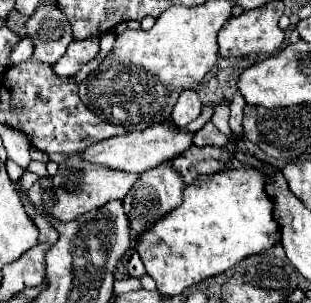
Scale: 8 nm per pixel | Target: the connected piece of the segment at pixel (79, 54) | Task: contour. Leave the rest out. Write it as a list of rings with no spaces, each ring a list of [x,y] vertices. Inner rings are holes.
[[[85,38],[85,40],[73,40],[67,48],[67,52],[53,64],[53,72],[61,78],[75,76],[75,72],[93,60],[99,52],[99,38]]]

